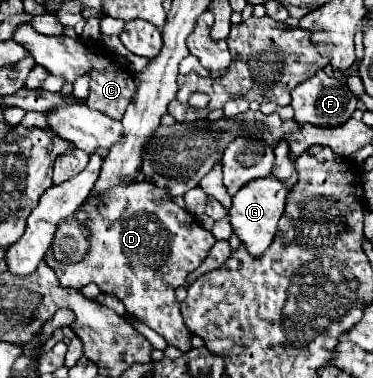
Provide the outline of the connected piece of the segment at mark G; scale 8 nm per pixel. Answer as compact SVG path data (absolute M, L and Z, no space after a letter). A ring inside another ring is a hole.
M268 175L268 177L260 179L260 181L250 181L248 185L244 185L244 189L240 189L232 197L230 223L232 223L234 233L246 245L250 255L260 257L268 249L268 245L272 243L272 239L276 235L278 219L284 213L284 203L286 203L288 193L290 193L290 189L286 185L282 185L282 181L278 181L274 175Z

